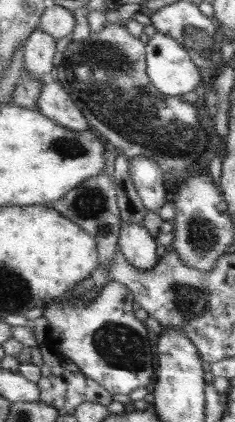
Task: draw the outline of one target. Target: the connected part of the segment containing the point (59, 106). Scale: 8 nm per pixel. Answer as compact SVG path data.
M53 81L41 87L37 111L58 126L65 126L76 132L89 130L87 119L78 110L60 82Z

